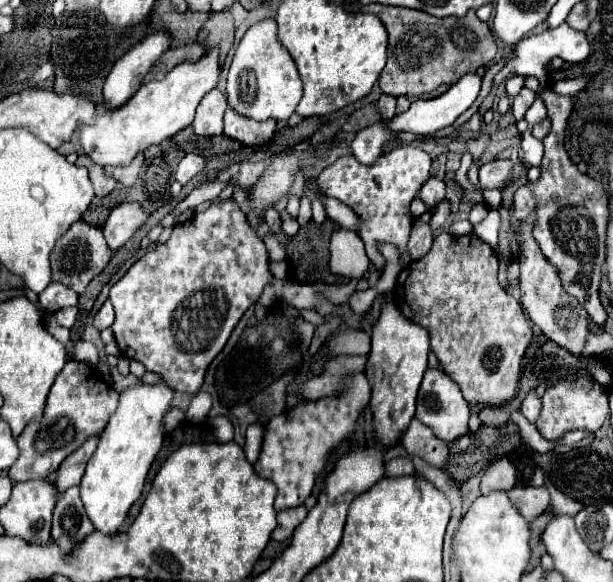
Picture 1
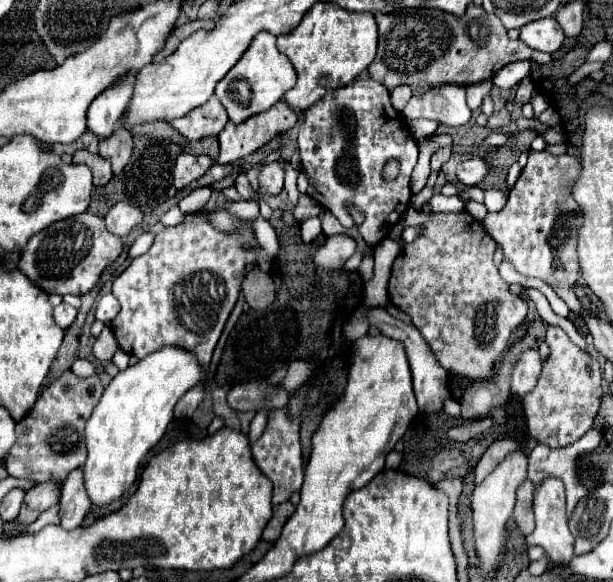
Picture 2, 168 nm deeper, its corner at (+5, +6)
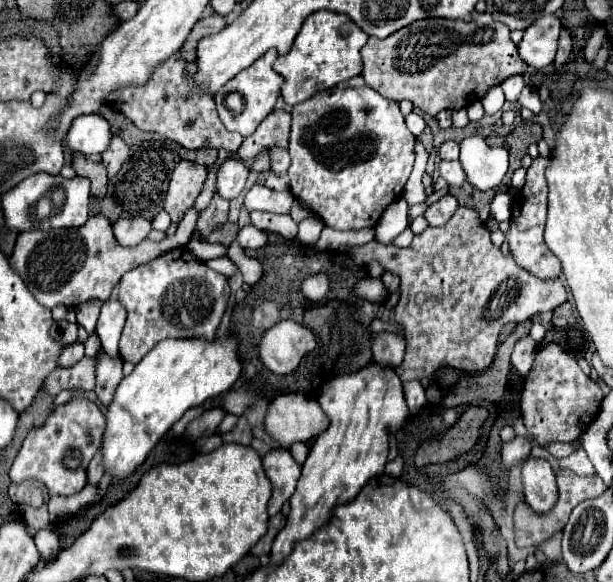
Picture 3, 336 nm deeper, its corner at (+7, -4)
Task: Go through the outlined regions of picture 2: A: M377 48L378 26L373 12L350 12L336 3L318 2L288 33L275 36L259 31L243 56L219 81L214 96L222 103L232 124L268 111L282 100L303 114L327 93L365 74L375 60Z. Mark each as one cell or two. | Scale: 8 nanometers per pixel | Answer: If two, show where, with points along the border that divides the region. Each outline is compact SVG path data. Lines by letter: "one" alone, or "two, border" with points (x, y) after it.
A: two, border (276, 36), (276, 48), (292, 64), (297, 77), (293, 86), (283, 95), (284, 99)

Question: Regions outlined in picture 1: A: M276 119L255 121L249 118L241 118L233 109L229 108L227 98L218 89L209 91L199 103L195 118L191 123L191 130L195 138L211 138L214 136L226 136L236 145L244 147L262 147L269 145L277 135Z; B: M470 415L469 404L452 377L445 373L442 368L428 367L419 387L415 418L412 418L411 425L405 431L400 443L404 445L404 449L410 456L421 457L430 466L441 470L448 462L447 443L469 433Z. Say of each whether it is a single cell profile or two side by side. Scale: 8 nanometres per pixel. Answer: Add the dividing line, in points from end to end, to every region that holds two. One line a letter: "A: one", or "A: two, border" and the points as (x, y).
A: two, border (228, 107), (222, 117), (223, 135)
B: two, border (414, 418), (417, 418), (427, 426), (446, 444)

